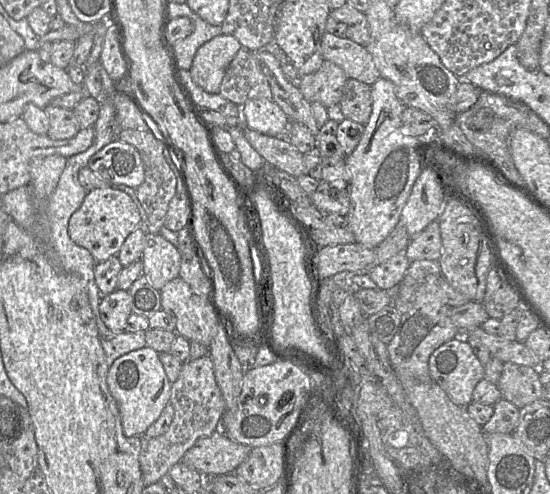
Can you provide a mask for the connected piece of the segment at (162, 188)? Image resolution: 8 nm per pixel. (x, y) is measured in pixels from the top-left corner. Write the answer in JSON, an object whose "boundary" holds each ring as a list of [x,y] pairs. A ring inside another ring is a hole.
{"boundary":[[[125,129],[119,133],[118,139],[134,146],[139,152],[145,169],[145,179],[137,188],[137,197],[146,212],[141,226],[147,233],[159,233],[164,224],[169,203],[177,191],[177,178],[164,156],[163,144],[149,131]]]}

